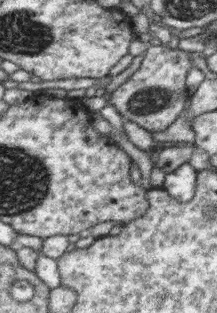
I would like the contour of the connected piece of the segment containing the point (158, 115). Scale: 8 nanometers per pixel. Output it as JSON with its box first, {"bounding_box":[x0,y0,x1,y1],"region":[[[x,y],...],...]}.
{"bounding_box":[109,45,191,132],"region":[[[160,45],[149,47],[144,56],[139,69],[109,94],[109,103],[129,122],[135,122],[151,132],[165,130],[187,106],[189,94],[186,78],[191,68],[189,54],[178,49],[163,48]]]}

